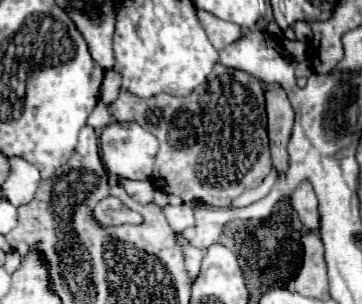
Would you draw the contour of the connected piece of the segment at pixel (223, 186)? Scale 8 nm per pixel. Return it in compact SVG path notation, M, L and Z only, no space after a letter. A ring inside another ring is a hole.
M216 64L214 66L214 76L200 84L192 94L188 96L170 96L170 94L156 94L152 98L136 98L132 94L126 94L126 92L120 92L120 96L110 104L110 112L114 114L114 118L118 122L136 122L140 126L144 126L148 132L152 132L158 142L160 142L160 152L156 156L156 164L154 164L154 186L160 188L162 192L166 194L178 194L186 204L194 202L194 200L200 200L208 206L214 206L214 208L228 208L232 198L240 196L244 190L250 190L250 188L256 188L260 186L260 182L266 178L266 174L270 172L272 168L272 160L270 160L270 150L268 150L268 136L266 136L266 112L264 112L264 90L262 90L262 84L258 78L252 78L248 72L244 70L236 70L236 68L230 68L230 66L224 66L224 64Z

